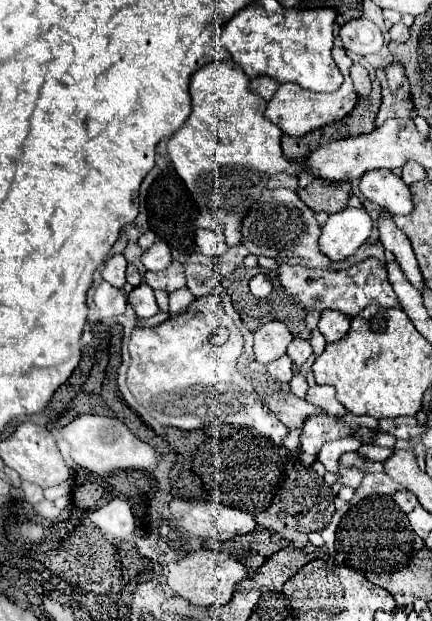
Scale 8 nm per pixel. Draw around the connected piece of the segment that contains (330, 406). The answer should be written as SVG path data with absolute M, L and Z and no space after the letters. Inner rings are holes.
M318 384L310 386L308 394L306 394L306 400L310 404L322 408L328 414L344 416L344 412L346 412L346 408L336 400L336 390L332 386L318 386Z

